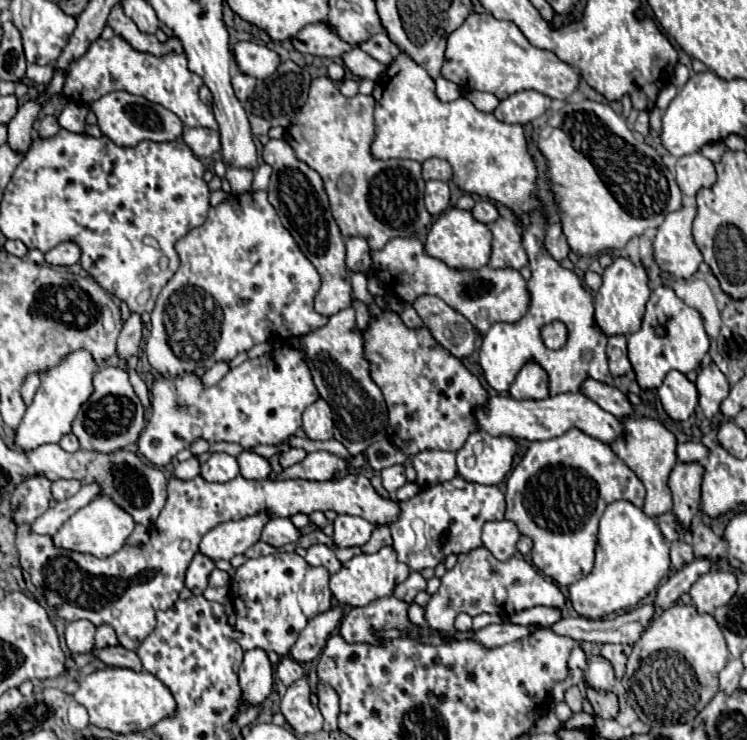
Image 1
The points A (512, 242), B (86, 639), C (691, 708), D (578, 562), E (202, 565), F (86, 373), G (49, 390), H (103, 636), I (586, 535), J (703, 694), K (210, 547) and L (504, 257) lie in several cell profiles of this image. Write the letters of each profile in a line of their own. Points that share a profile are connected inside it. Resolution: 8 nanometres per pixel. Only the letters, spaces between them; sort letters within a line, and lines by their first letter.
A L
B
C J
D I
E
F G
H
K

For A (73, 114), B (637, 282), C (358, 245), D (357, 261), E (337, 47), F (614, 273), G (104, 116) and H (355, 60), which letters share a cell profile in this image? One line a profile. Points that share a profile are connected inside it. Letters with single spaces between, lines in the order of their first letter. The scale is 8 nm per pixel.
A
B F
C D
E
G
H

